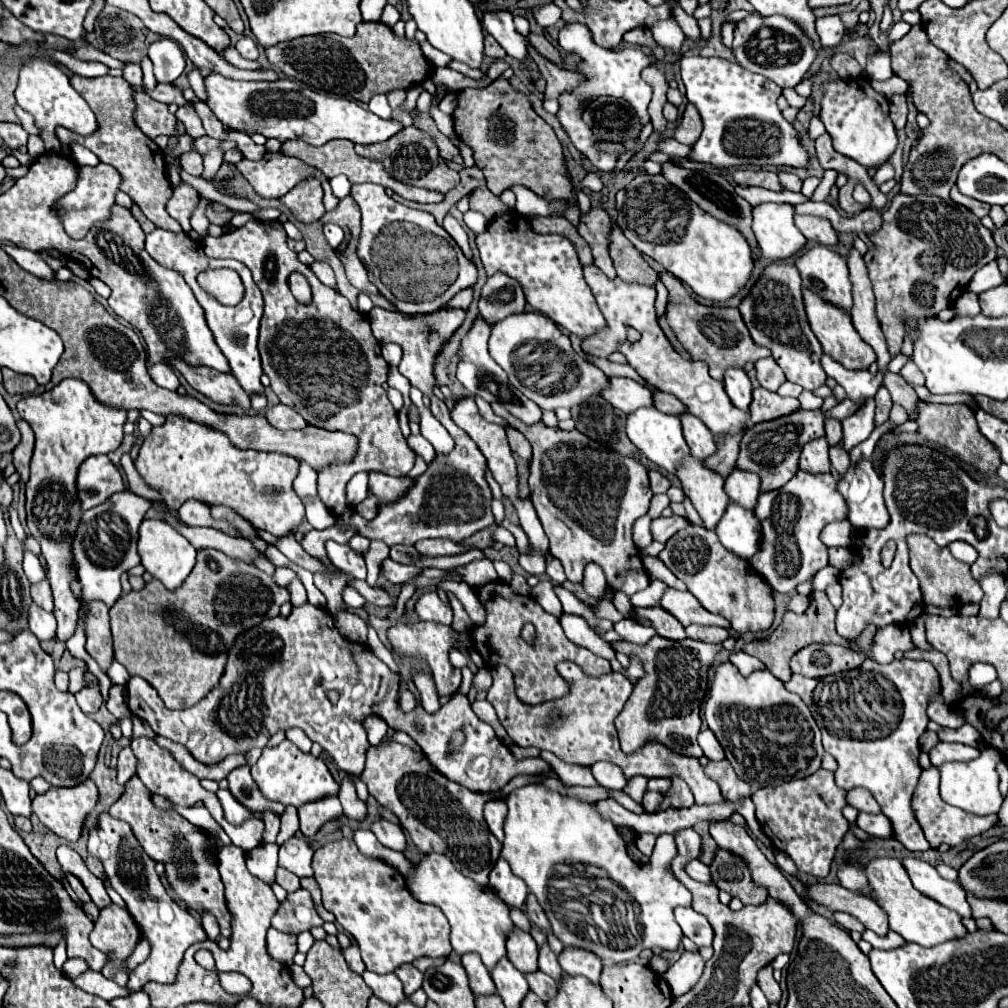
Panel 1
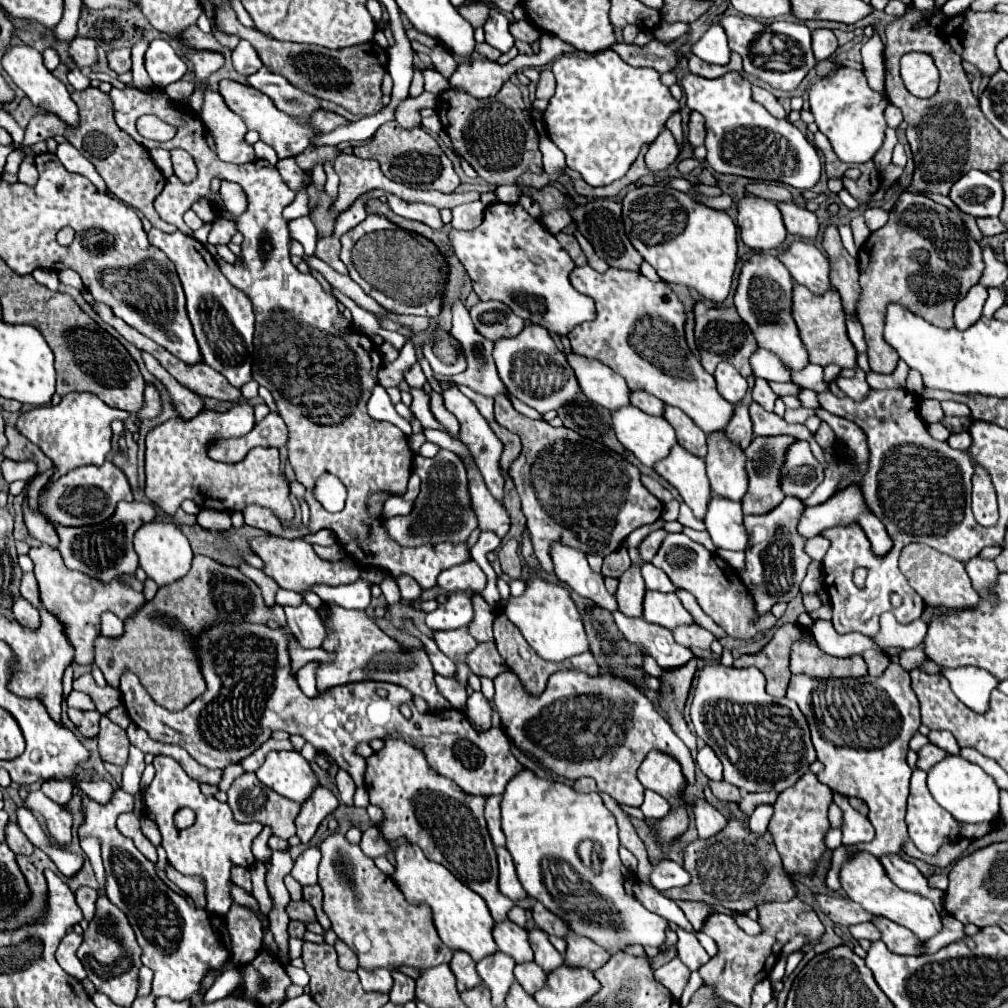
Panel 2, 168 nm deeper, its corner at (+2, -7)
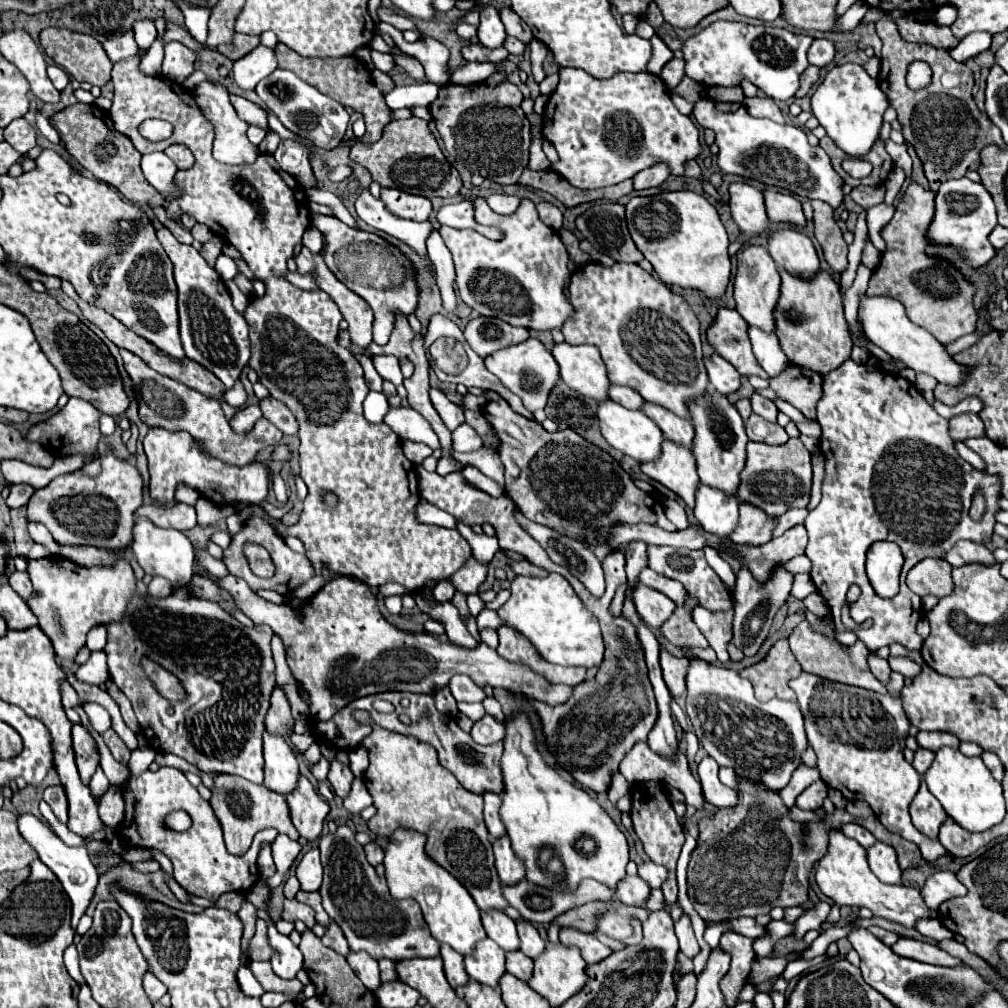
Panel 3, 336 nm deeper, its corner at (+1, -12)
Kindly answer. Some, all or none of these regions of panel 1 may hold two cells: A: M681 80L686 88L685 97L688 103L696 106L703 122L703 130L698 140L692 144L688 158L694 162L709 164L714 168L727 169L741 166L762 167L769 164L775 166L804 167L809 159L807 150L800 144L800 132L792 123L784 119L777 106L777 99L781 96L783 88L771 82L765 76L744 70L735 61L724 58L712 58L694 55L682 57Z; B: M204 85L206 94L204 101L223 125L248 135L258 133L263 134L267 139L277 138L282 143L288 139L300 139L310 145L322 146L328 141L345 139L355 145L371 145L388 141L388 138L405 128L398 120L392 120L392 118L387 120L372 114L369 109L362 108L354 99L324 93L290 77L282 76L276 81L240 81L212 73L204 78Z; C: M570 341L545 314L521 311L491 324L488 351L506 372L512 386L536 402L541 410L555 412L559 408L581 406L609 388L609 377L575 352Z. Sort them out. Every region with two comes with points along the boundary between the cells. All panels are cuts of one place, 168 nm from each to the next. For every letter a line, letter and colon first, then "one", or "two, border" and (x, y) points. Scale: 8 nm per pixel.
A: one
B: one
C: one

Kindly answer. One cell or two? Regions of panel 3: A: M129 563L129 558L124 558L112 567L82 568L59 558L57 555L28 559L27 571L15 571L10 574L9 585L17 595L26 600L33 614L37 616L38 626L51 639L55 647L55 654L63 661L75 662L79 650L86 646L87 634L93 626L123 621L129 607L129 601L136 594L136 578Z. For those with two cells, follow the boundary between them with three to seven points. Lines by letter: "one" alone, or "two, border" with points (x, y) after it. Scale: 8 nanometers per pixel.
A: two, border (26, 571), (31, 583), (31, 594), (28, 600)

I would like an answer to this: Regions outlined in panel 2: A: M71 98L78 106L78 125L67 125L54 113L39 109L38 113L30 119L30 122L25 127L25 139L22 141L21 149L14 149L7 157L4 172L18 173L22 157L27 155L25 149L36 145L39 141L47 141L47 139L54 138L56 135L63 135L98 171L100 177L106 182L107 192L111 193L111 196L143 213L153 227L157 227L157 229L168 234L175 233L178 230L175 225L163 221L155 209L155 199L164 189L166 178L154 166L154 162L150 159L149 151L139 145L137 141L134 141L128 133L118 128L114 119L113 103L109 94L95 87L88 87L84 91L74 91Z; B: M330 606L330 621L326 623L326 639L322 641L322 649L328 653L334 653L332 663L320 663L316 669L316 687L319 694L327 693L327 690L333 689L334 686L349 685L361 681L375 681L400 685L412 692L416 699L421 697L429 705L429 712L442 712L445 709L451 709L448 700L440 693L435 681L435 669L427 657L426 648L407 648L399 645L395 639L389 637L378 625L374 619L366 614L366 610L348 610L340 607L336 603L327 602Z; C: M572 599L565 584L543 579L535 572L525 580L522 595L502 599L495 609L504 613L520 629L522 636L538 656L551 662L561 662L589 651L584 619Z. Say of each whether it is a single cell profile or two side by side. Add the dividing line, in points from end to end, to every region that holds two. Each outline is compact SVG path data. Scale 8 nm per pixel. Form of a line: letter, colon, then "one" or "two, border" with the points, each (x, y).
A: one
B: one
C: one

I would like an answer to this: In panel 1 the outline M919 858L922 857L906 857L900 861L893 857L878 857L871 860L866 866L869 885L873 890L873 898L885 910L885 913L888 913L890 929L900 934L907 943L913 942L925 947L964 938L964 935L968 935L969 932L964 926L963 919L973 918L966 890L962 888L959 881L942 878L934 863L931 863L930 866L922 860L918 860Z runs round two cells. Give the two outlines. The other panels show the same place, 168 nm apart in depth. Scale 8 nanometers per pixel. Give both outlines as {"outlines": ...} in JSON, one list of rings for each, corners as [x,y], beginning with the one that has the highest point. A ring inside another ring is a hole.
{"outlines":[[[[906,857],[902,861],[916,891],[920,891],[932,900],[936,900],[945,908],[957,912],[963,919],[973,918],[967,892],[962,888],[960,882],[942,878],[934,863],[931,863],[930,866],[930,864],[918,860],[919,858],[922,857]]],[[[874,858],[867,864],[866,873],[873,890],[873,898],[885,910],[885,913],[888,913],[890,929],[900,934],[907,943],[913,942],[919,946],[931,947],[968,935],[963,918],[957,912],[945,908],[936,900],[916,891],[899,859]]]]}

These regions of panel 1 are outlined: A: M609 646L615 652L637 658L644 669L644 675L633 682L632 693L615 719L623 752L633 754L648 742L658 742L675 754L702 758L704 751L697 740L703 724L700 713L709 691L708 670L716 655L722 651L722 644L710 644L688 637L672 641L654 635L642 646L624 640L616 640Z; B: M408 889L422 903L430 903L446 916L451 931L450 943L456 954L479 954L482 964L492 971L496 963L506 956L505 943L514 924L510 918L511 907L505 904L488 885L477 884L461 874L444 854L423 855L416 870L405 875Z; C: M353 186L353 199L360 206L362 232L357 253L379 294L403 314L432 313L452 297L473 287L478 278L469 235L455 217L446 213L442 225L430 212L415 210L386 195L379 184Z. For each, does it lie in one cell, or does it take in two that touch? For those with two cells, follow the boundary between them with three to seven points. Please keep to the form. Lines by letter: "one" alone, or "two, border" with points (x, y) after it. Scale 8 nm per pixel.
A: one
B: one
C: two, border (440, 225), (455, 243), (472, 262)

